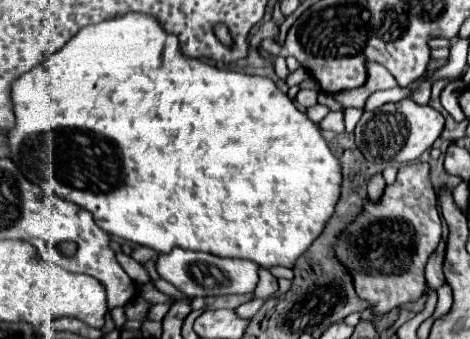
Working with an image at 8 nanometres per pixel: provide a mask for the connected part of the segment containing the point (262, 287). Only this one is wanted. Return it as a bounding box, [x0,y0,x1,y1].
[254,268,278,300]

